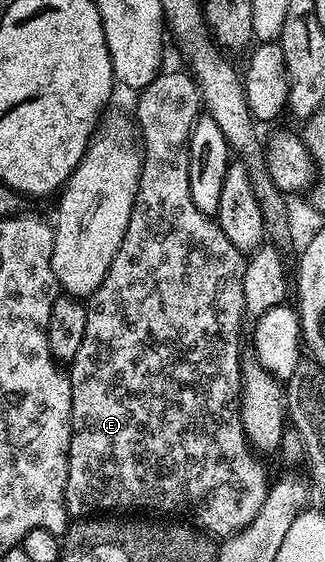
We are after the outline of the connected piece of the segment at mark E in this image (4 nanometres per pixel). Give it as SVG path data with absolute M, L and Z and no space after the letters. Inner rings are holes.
M161 71L155 79L139 90L136 101L136 113L134 112L134 120L138 126L138 135L142 140L142 152L144 154L144 162L140 168L140 182L138 183L138 191L134 199L134 207L130 211L130 223L126 227L126 235L122 239L122 247L118 247L118 255L114 255L114 263L110 263L110 271L106 271L106 279L102 279L102 283L94 290L92 296L87 298L86 304L86 332L82 339L82 344L78 346L78 355L74 355L74 359L70 363L67 370L68 378L72 384L72 402L70 403L70 415L72 416L72 434L70 435L70 451L68 452L68 478L66 479L66 491L64 492L64 506L68 508L69 518L87 519L93 515L108 515L113 511L111 509L141 509L141 514L152 515L148 513L181 513L181 518L187 519L193 526L199 527L203 532L211 535L216 539L227 539L233 537L236 533L242 532L244 528L254 519L254 515L258 515L258 507L262 507L262 499L266 499L268 487L270 484L270 476L264 470L264 465L259 461L257 450L254 448L248 436L244 434L244 424L242 423L242 415L240 414L240 401L242 398L242 390L244 387L245 374L240 373L240 336L244 333L244 317L246 318L246 310L244 308L244 292L242 291L242 281L246 279L246 267L248 262L245 254L241 253L238 247L234 247L234 243L230 243L230 239L226 239L226 235L222 235L220 224L215 221L209 214L198 211L198 207L194 207L194 199L190 199L190 159L188 158L188 140L192 134L194 123L202 115L202 104L199 87L195 78L184 73L168 73Z

